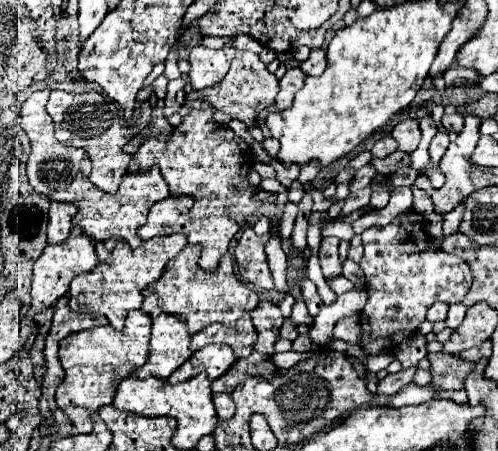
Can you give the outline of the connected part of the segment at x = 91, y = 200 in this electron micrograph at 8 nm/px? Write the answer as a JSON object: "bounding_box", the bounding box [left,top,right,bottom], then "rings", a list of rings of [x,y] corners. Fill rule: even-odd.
{"bounding_box":[21,90,169,242],"rings":[[[49,90],[33,92],[21,106],[21,126],[27,134],[31,128],[31,154],[27,160],[27,176],[29,184],[35,192],[47,196],[53,202],[69,202],[77,206],[77,214],[73,218],[73,226],[83,228],[83,234],[91,236],[93,240],[105,242],[109,238],[125,238],[131,232],[137,232],[147,220],[149,208],[169,196],[167,182],[163,180],[159,168],[151,168],[149,174],[127,174],[123,176],[123,182],[117,190],[117,194],[107,194],[93,186],[89,178],[81,174],[79,162],[81,162],[81,150],[77,148],[55,148],[51,150],[53,136],[53,120],[45,110],[49,98]],[[77,172],[77,174],[67,174]]]}

